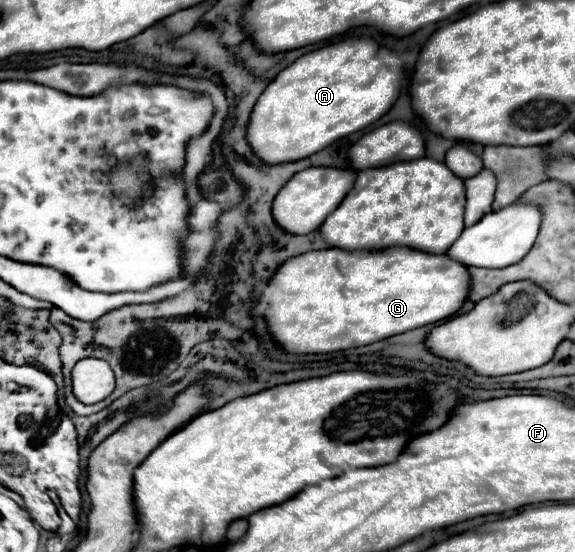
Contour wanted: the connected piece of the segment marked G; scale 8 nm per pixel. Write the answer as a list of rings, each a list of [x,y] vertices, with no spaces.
[[[326,248],[280,264],[252,314],[264,318],[268,334],[286,352],[328,354],[440,322],[460,310],[466,294],[466,266],[448,260],[446,254],[424,254],[412,248],[382,252]]]

